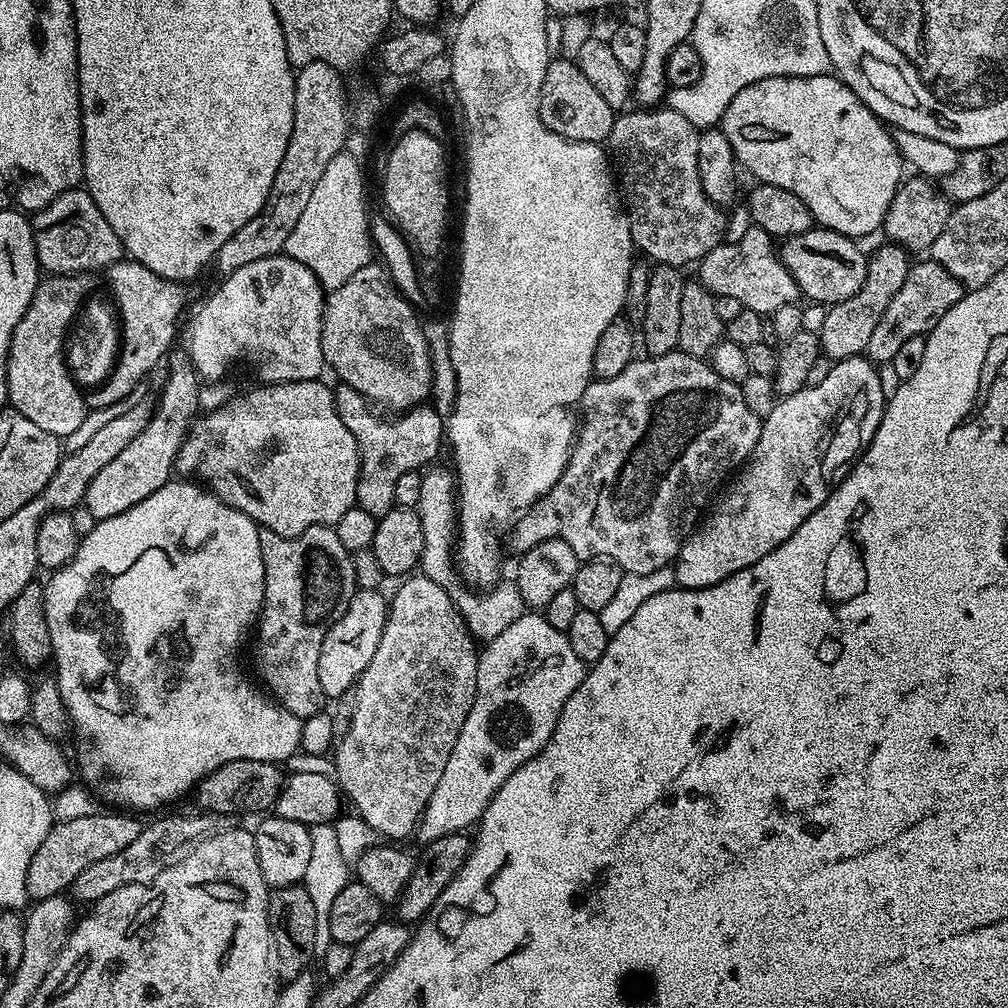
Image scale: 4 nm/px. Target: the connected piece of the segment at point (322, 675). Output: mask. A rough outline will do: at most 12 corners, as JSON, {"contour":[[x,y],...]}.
{"contour":[[359,589],[318,654],[325,697],[350,690],[388,620],[389,601]]}

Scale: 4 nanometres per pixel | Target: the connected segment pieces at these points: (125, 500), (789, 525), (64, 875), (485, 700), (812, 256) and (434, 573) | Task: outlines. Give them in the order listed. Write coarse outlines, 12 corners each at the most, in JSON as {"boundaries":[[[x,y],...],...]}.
{"boundaries":[[[185,347],[145,430],[95,476],[95,521],[130,510],[171,479],[199,413],[200,378]],[[877,365],[777,399],[680,547],[709,588],[782,546],[874,438]],[[95,810],[53,823],[26,870],[29,897],[67,893],[126,850],[141,821]],[[525,611],[479,649],[474,706],[420,815],[479,825],[586,675]],[[813,226],[779,245],[805,301],[831,306],[866,282],[851,236]],[[453,471],[422,474],[421,573],[444,587],[456,579]]]}

